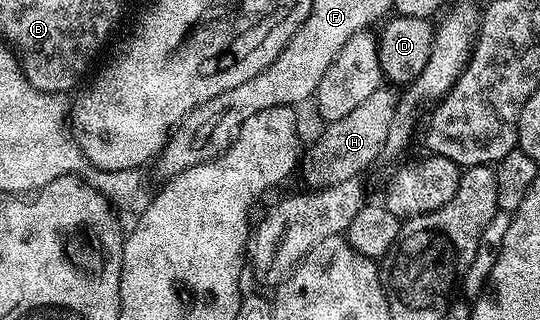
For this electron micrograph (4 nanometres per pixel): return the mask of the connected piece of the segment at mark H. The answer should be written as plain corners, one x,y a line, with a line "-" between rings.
381,86
361,102
361,106
345,118
337,118
326,125
327,128
311,145
306,145
301,156
301,173
308,189
332,188
341,182
362,177
363,171
376,159
382,157
385,137
389,135
389,125
393,110
397,110
399,101
396,89

